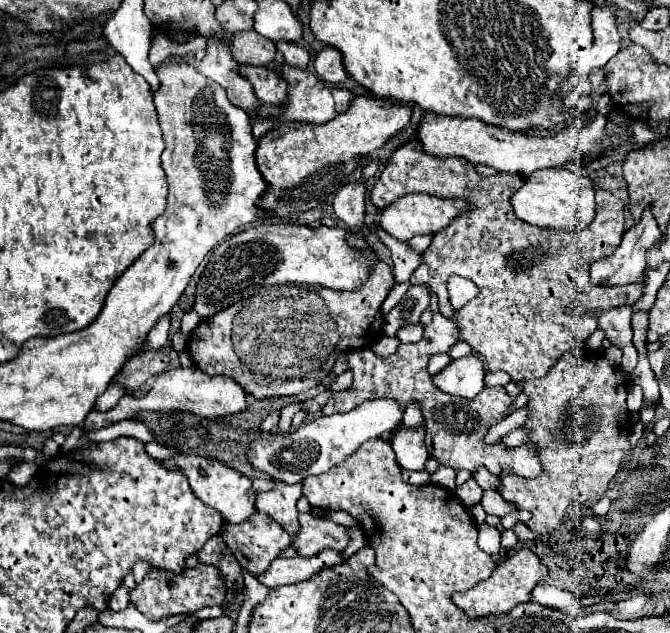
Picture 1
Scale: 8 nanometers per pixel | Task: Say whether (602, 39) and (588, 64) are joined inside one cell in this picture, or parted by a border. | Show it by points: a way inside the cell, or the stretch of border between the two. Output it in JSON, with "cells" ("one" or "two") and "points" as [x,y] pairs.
{"cells":"one","points":[[602,55]]}

